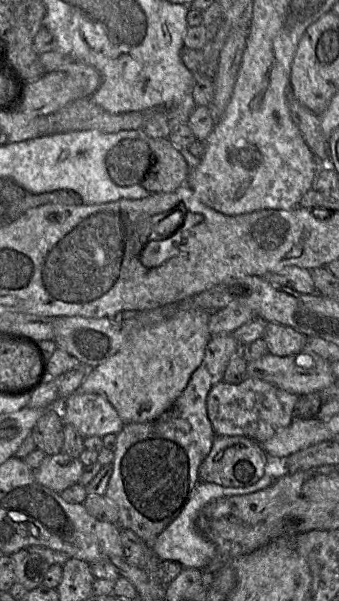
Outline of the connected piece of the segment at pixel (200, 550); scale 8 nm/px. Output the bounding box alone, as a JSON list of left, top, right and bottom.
[153,482,262,572]

